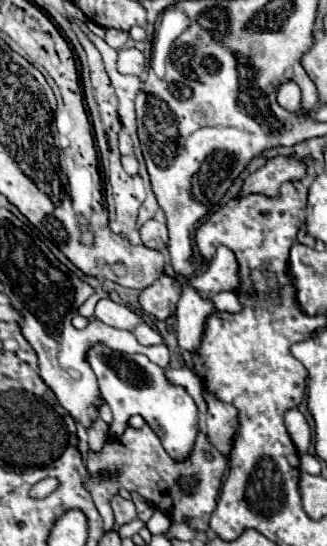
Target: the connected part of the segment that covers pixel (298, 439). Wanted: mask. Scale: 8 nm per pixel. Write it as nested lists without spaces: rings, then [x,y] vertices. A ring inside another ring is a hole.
[[[291,408],[289,412],[285,412],[285,426],[287,426],[287,432],[289,432],[293,444],[297,446],[299,454],[305,454],[311,444],[311,428],[309,428],[305,416],[297,408]]]

